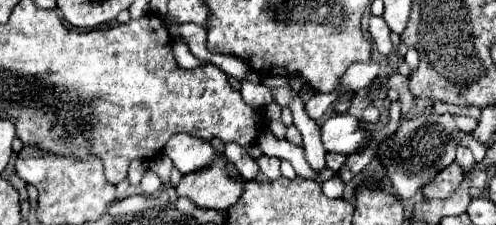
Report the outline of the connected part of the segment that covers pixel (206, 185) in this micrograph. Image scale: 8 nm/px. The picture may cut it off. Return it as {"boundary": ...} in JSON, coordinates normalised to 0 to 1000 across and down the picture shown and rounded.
{"boundary":[[[435,680],[431,716],[419,742],[371,778],[355,822],[355,858],[383,876],[399,920],[460,929],[484,884],[492,849],[488,822],[488,787],[456,778],[456,707],[448,698],[448,680]]]}

